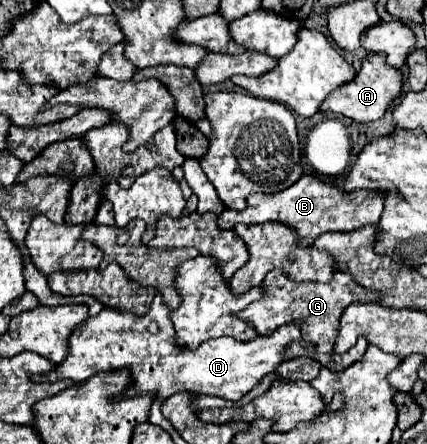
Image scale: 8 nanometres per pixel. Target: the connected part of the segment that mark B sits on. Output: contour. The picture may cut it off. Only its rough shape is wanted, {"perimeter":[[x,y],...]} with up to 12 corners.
{"perimeter":[[303,175],[281,193],[225,209],[221,229],[277,221],[311,245],[325,231],[375,225],[383,193]]}

